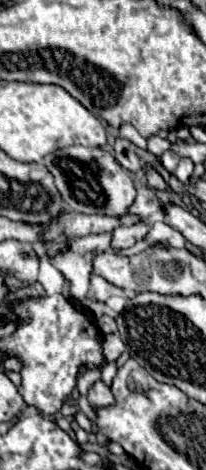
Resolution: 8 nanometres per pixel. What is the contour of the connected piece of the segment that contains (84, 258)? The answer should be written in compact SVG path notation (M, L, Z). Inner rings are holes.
M111 232L89 234L83 238L77 238L71 242L71 248L65 256L57 256L57 260L51 260L51 264L65 276L69 284L67 294L73 300L89 298L87 278L91 278L93 274L93 260L97 254L113 250L111 238L113 238Z

